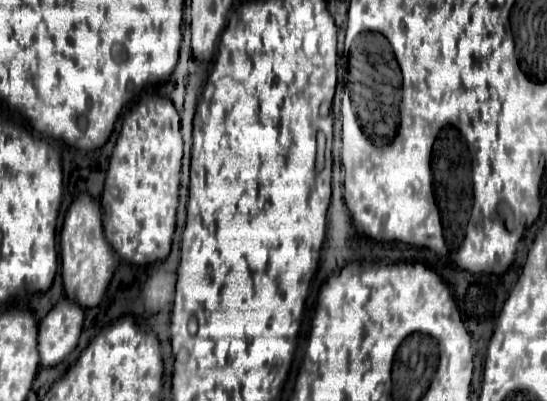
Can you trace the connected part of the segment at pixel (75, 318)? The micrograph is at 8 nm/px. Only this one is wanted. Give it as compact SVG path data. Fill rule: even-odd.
M61 299L39 323L39 361L43 367L59 365L75 347L83 327L83 307Z

